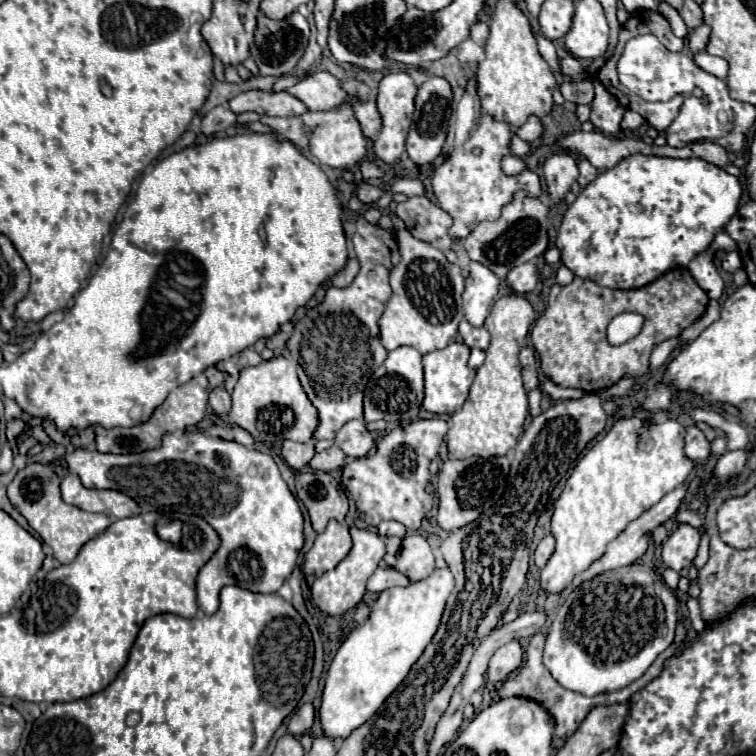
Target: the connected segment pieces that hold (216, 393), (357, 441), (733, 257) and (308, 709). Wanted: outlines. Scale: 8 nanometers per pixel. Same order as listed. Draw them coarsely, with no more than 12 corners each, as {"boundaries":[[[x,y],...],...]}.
{"boundaries":[[[224,386],[210,390],[210,406],[216,414],[226,414],[230,394]],[[364,420],[346,422],[334,444],[350,458],[360,458],[374,446]],[[738,252],[724,254],[720,264],[726,272],[742,268]],[[304,704],[292,714],[288,732],[302,736],[314,722],[314,706]]]}

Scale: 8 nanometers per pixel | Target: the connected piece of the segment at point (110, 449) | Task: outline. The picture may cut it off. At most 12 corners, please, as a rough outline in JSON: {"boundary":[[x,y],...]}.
{"boundary":[[194,376],[132,428],[96,426],[96,448],[132,454],[160,448],[162,436],[198,424],[210,380]]}

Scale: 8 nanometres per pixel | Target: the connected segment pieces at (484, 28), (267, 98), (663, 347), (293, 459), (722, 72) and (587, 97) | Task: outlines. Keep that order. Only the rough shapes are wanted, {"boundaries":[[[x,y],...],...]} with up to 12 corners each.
{"boundaries":[[[476,22],[470,28],[470,38],[478,46],[488,40],[488,24]],[[244,92],[228,102],[234,114],[302,116],[308,108],[288,92]],[[678,336],[660,342],[650,356],[652,370],[674,354],[680,344]],[[284,440],[282,458],[302,470],[314,456],[314,444]],[[708,52],[692,56],[696,66],[720,76],[728,74],[728,62]],[[590,78],[560,84],[564,100],[590,104],[594,88]]]}

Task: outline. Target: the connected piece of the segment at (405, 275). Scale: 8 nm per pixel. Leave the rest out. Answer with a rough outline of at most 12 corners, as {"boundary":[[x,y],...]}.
{"boundary":[[398,236],[386,350],[420,354],[456,340],[462,270],[442,250]]}

